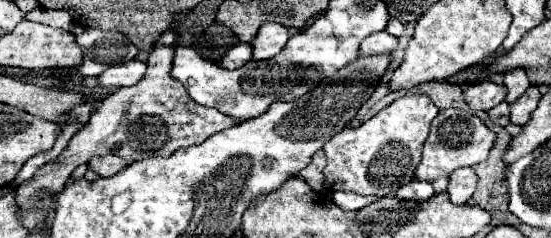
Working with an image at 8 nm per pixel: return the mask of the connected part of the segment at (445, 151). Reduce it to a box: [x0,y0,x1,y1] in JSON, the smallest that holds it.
[415,108,497,192]

